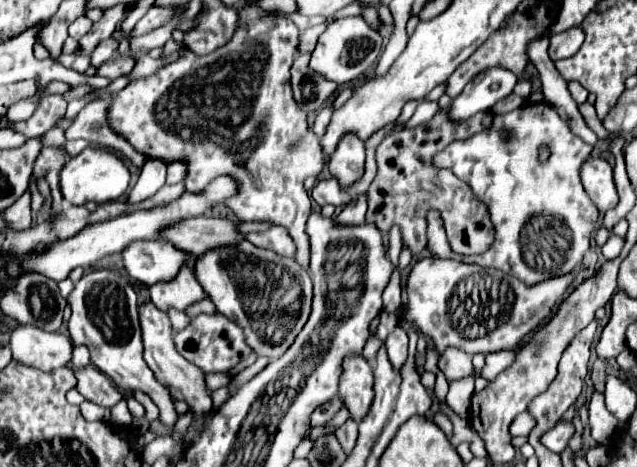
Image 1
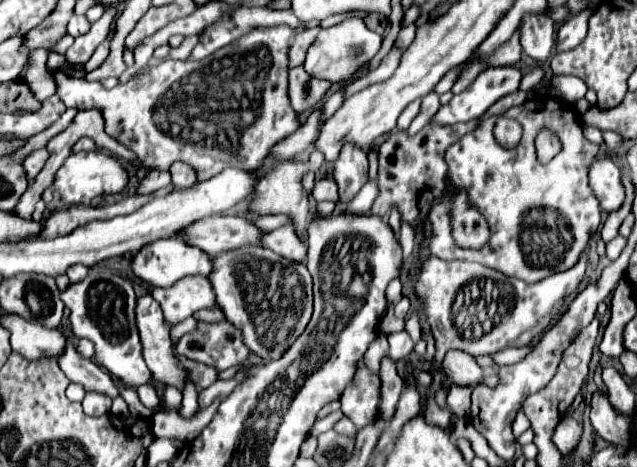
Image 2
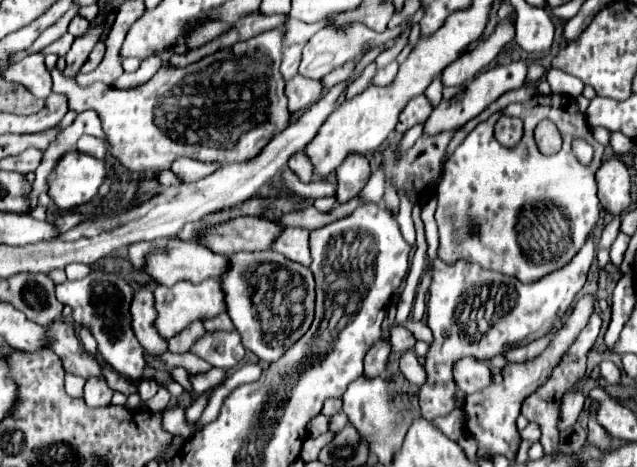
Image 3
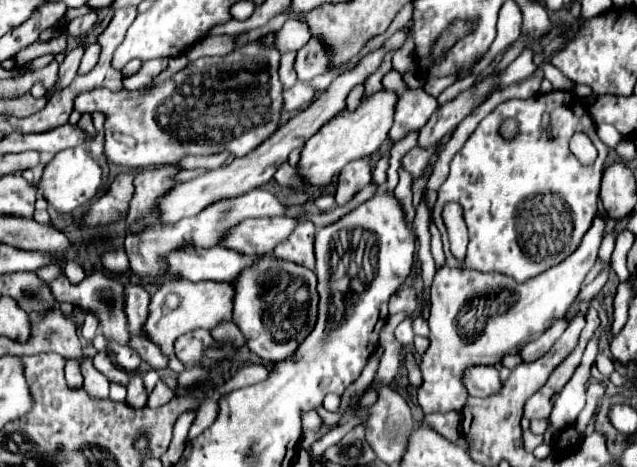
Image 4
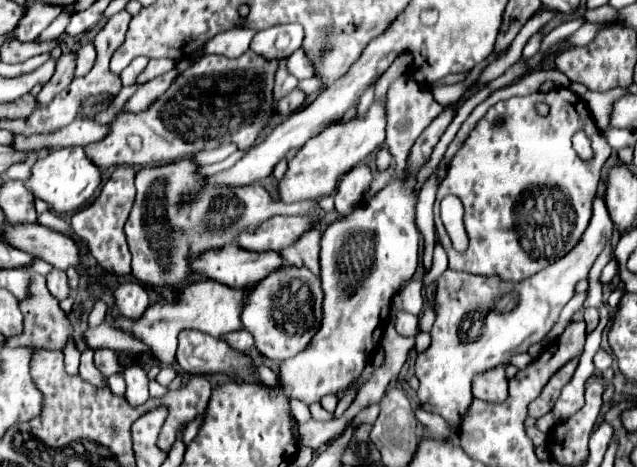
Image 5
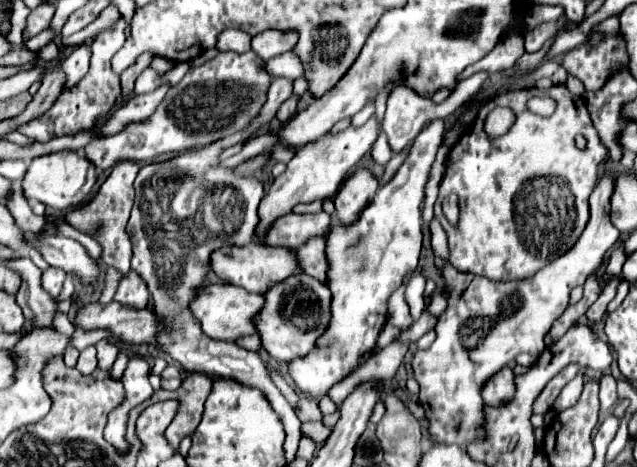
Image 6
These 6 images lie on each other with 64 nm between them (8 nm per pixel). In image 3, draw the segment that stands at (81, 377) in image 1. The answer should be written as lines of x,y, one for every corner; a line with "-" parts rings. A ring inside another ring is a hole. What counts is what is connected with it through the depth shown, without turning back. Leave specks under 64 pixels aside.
58,320
56,324
52,324
52,328
48,328
48,332
56,336
56,344
52,344
52,350
60,356
62,366
68,374
74,374
80,378
92,378
92,376
104,378
102,366
98,364
98,360
82,350
82,344
76,338
76,330
72,324

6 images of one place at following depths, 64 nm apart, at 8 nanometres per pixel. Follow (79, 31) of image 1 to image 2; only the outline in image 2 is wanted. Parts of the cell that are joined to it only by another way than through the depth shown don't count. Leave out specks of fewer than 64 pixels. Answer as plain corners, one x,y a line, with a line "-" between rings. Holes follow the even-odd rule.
74,16
74,18
70,20
70,24
68,24
68,34
74,36
74,38
86,34
88,30
90,30
90,22
88,22
86,16

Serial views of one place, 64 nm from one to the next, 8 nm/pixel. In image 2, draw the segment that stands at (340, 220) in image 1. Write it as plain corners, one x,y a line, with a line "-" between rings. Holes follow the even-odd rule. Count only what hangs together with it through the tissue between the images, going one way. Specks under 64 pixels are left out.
368,182
362,186
362,190
352,198
352,202
348,202
346,206
346,214
352,214
352,216
364,216
370,212
372,208
372,200
376,198
376,184
374,182

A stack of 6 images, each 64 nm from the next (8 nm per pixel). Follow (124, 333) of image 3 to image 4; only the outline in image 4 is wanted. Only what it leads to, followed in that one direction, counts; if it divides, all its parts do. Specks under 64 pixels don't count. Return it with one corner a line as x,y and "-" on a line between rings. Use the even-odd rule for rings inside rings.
92,272
90,276
86,276
80,284
72,284
68,282
66,276
56,278
54,282
50,282
52,294
56,296
56,300
60,302
70,302
72,306
80,308
86,314
94,314
98,318
98,332
102,336
106,336
108,340
108,352
114,358
114,364
126,372
138,372
142,358
138,356
138,352
134,348
130,348
130,334
128,334
128,318
124,312
124,284
118,282
116,278
110,278
102,272

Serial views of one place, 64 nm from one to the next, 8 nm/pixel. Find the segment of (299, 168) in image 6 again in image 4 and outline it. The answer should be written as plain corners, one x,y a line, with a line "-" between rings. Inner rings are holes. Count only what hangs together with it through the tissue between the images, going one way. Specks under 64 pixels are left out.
378,90
366,98
360,100
360,106
356,110
342,110
334,120
328,120
316,136
308,140
302,148
302,158
300,158
300,176
306,184
306,188
326,188
340,170
358,158
366,158
372,152
376,152
382,142
388,138
388,132
392,128
394,120
394,110
396,110
398,94
388,92
388,90

